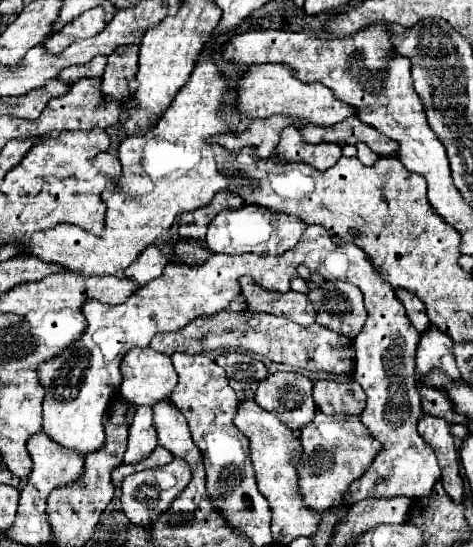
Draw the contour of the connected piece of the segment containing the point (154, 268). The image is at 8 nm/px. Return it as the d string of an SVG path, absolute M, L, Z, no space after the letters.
M148 246L138 258L134 264L130 264L122 276L132 276L140 286L144 286L146 282L162 276L164 268L168 264L168 256L164 256L160 252L158 246Z

